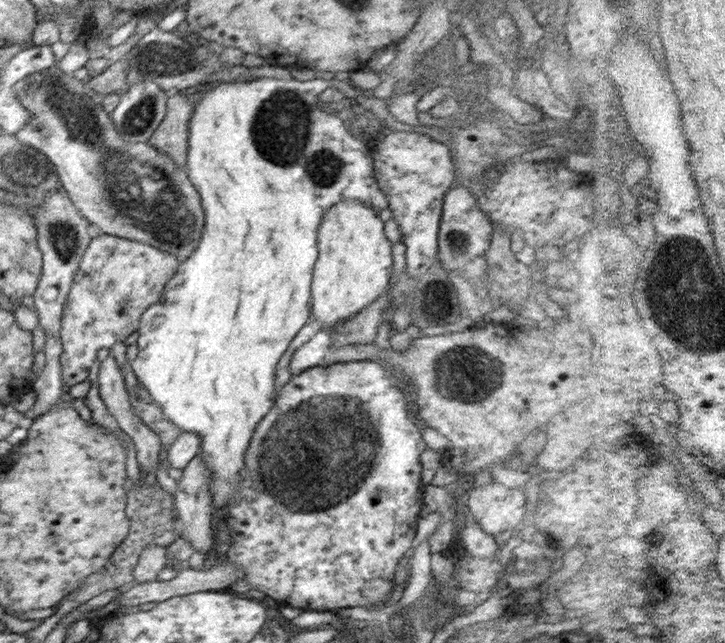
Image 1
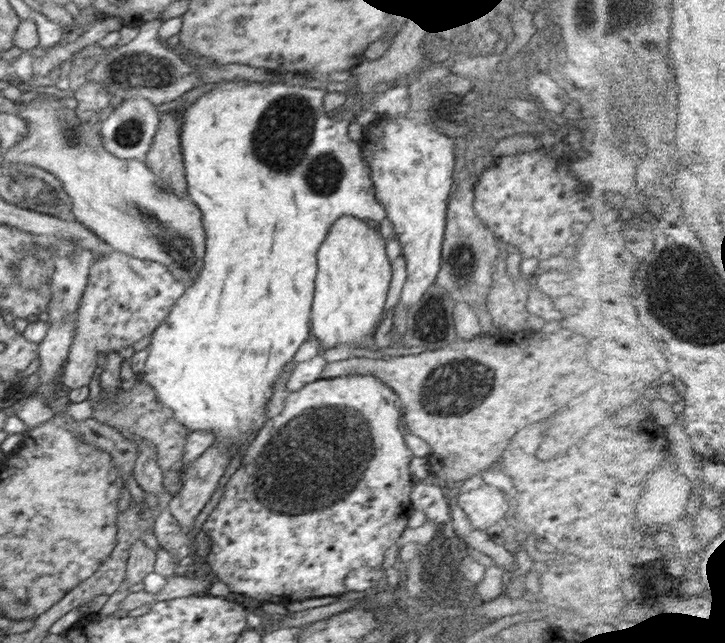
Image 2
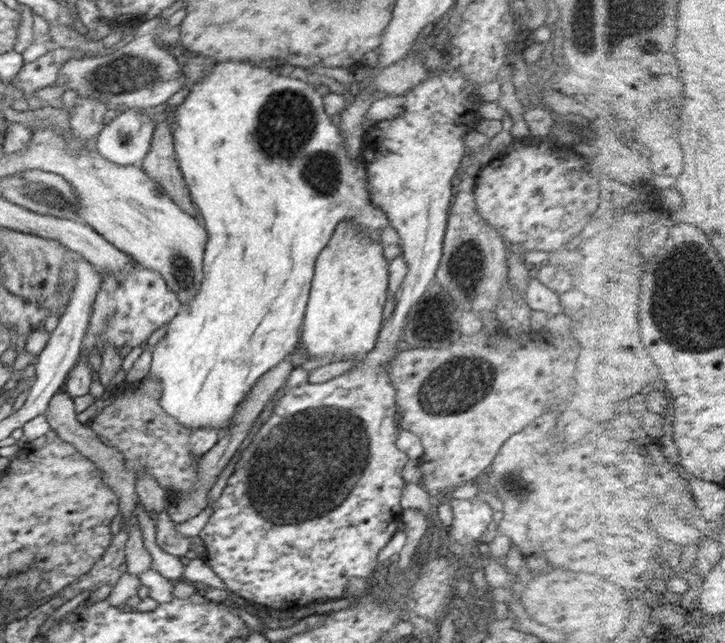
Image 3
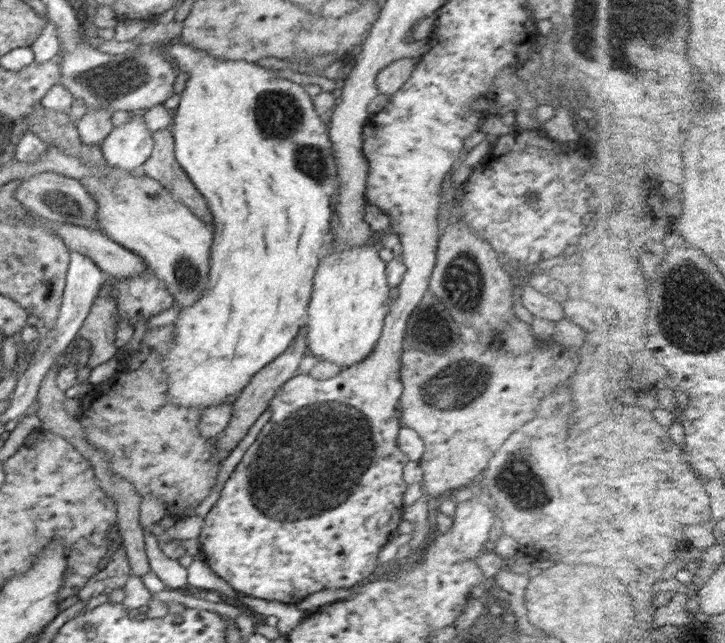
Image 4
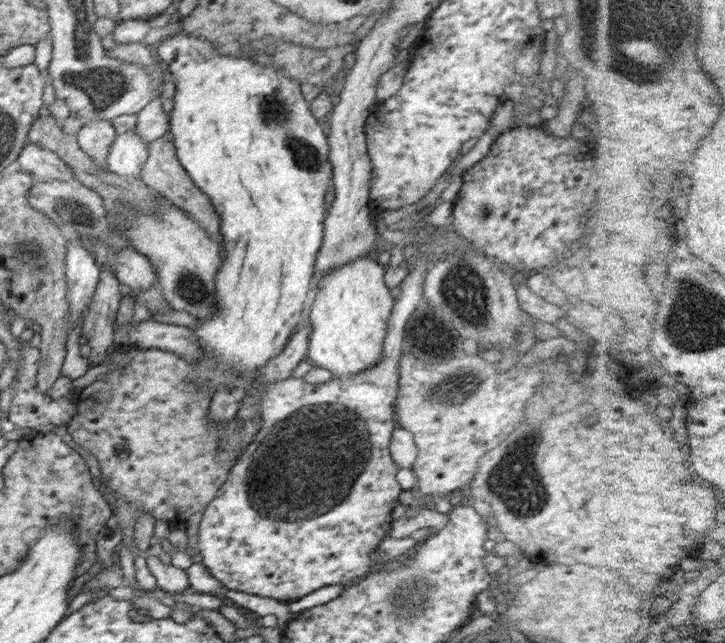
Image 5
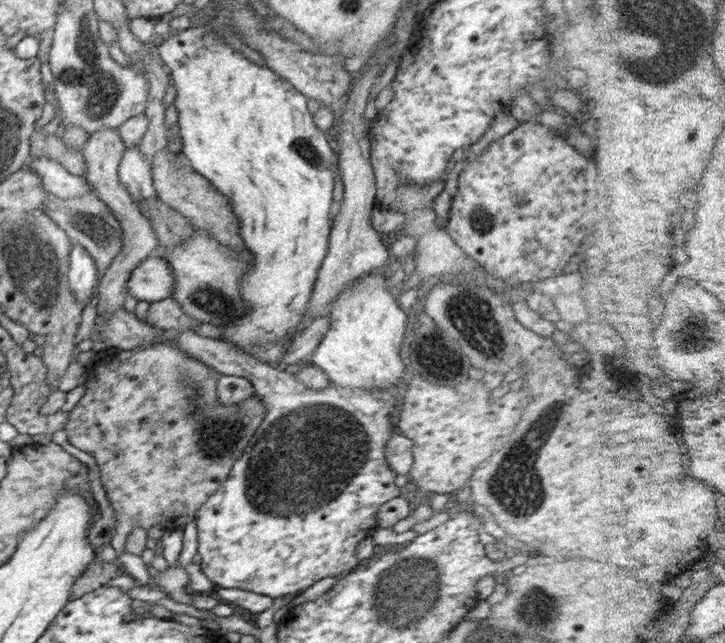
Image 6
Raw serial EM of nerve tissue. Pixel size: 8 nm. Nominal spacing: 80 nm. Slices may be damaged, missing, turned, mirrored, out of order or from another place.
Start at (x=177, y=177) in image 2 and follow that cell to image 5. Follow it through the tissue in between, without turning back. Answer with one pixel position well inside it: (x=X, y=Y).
(x=162, y=173)

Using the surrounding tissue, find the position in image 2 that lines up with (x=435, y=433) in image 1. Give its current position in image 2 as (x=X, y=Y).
(x=426, y=440)

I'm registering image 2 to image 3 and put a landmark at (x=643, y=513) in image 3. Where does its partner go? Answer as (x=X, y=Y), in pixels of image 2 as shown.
(x=646, y=499)

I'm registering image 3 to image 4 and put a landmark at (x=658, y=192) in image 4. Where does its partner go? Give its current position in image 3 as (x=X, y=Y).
(x=660, y=187)

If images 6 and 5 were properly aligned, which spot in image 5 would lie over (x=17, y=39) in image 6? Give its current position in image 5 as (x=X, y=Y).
(x=13, y=47)

